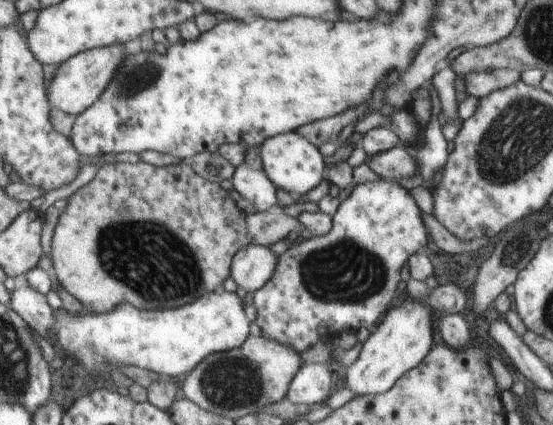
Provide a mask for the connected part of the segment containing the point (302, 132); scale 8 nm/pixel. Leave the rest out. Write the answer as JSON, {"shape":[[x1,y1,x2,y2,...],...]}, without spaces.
{"shape":[[367,100,366,104,356,106,352,110,345,111,343,114,300,126,294,131,319,149,323,144,337,142,338,135,344,129,344,126,355,121,358,117,361,118,368,104,369,100]]}

